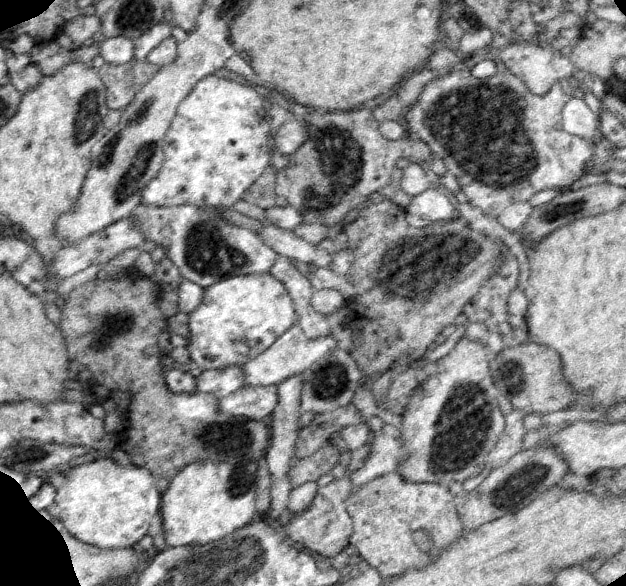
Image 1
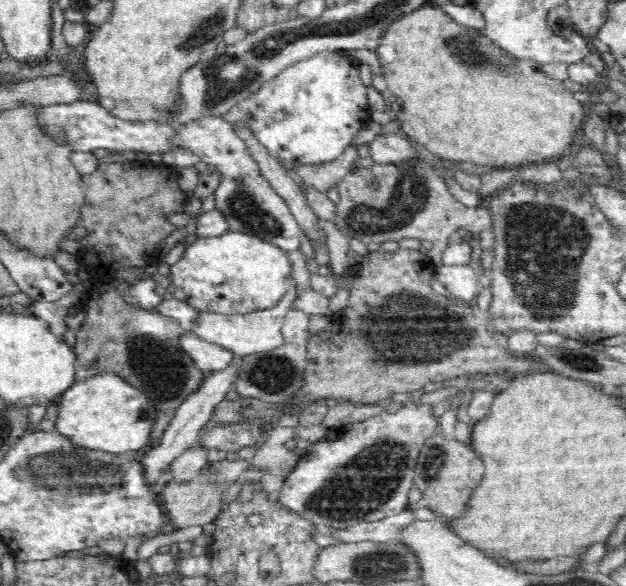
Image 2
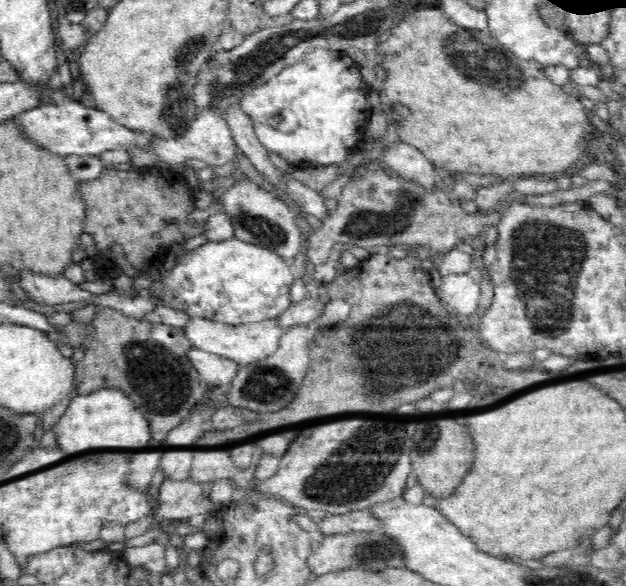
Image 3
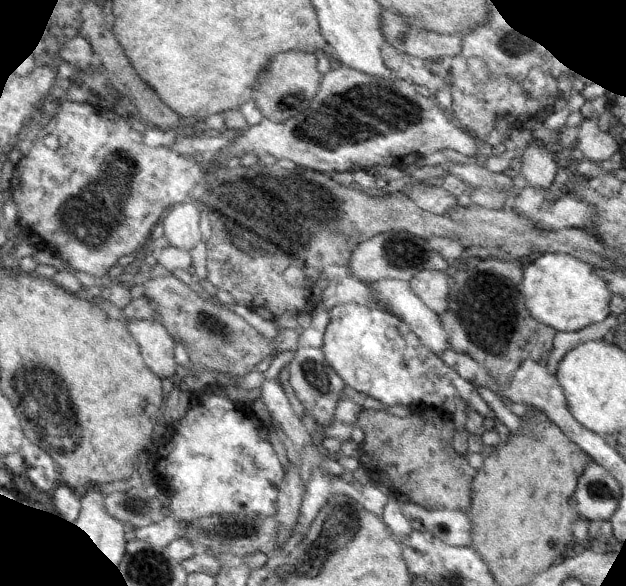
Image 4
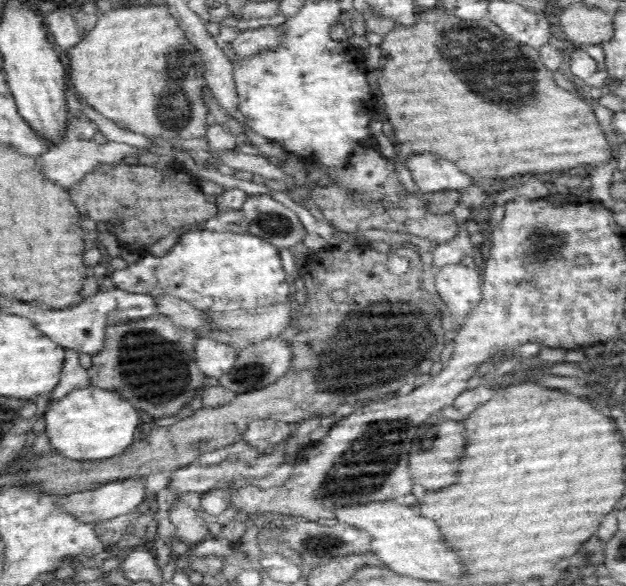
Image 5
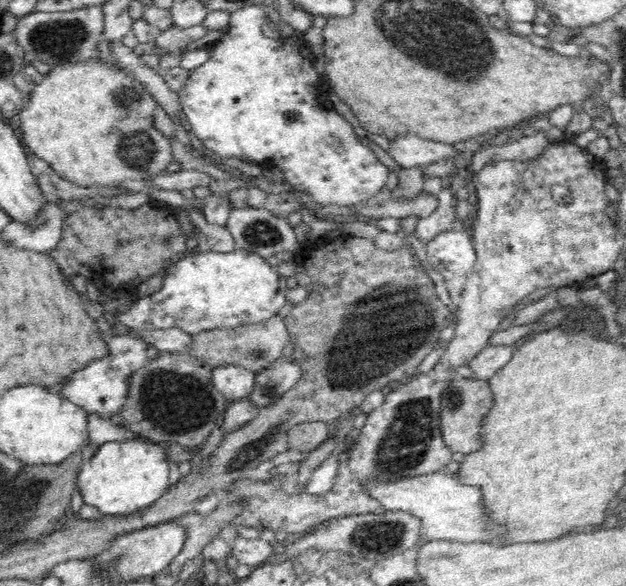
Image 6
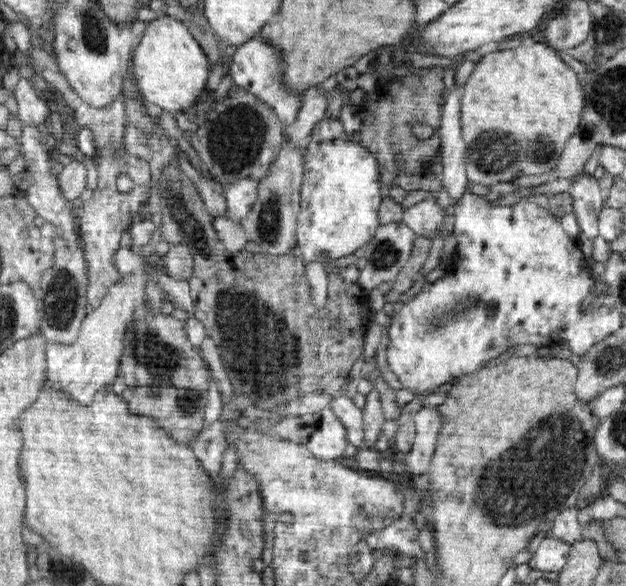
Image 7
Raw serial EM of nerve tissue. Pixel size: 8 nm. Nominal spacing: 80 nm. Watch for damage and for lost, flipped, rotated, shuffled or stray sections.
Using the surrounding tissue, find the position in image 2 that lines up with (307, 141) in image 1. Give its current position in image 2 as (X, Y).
(390, 162)

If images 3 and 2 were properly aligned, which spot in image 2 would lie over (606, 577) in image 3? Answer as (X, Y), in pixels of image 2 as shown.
(608, 583)

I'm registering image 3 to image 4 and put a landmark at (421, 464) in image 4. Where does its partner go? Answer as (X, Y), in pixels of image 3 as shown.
(135, 207)

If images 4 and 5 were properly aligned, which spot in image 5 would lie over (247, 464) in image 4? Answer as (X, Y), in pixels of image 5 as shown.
(284, 112)

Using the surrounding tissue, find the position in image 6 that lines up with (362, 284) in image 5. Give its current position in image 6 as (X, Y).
(358, 273)

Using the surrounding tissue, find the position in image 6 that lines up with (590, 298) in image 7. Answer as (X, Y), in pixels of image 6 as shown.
(259, 21)

